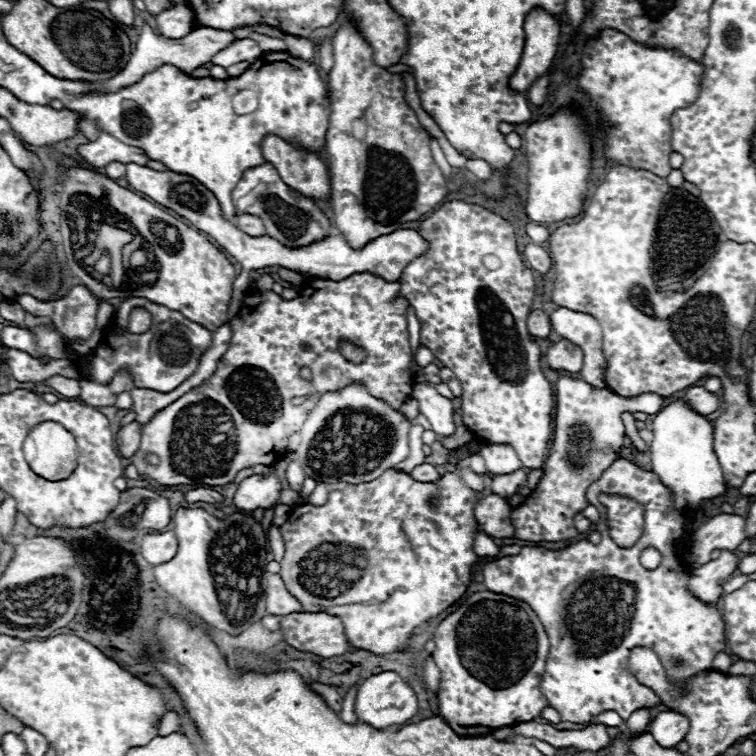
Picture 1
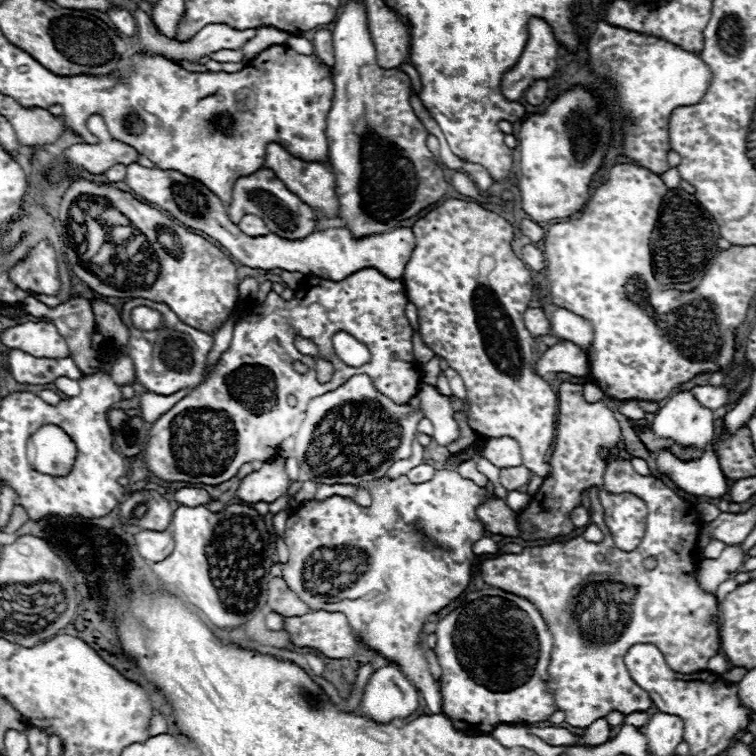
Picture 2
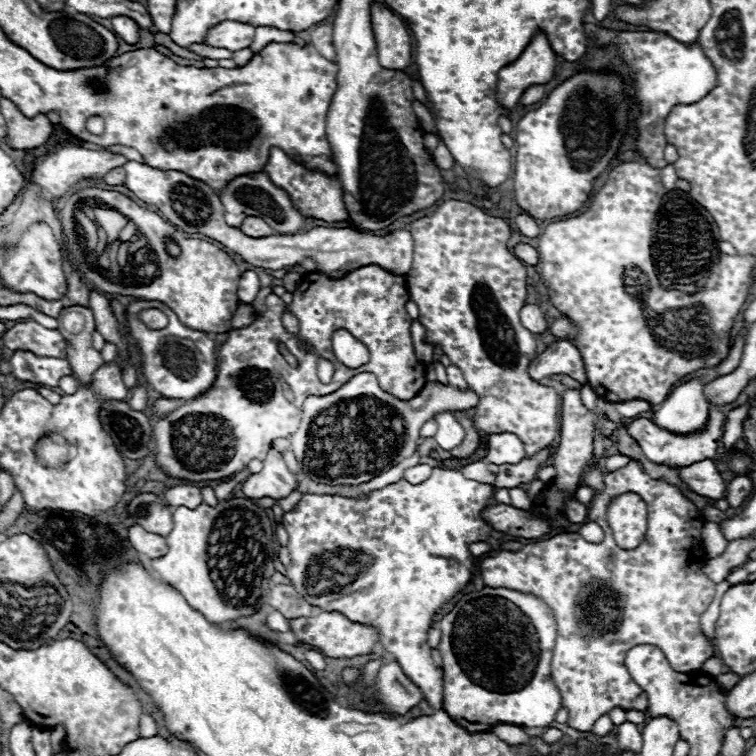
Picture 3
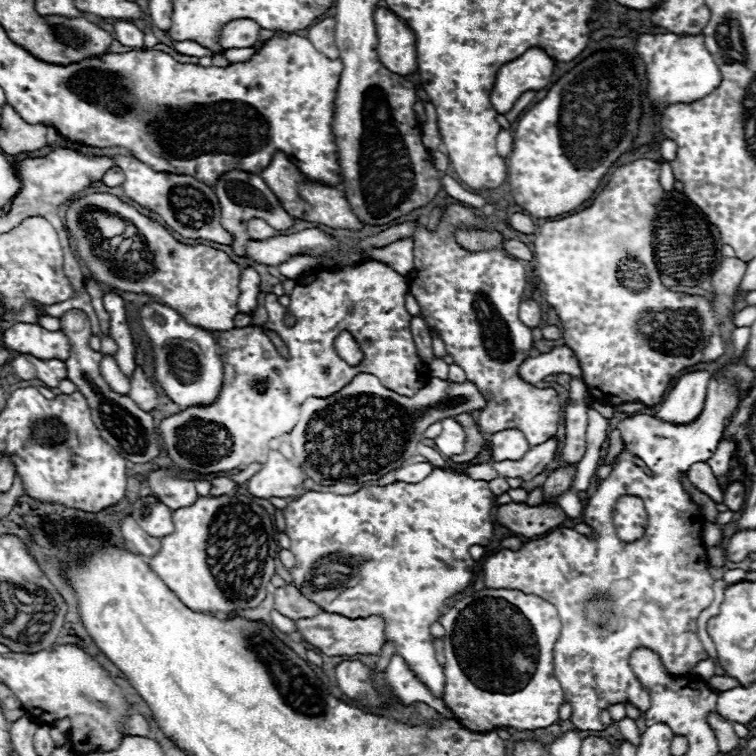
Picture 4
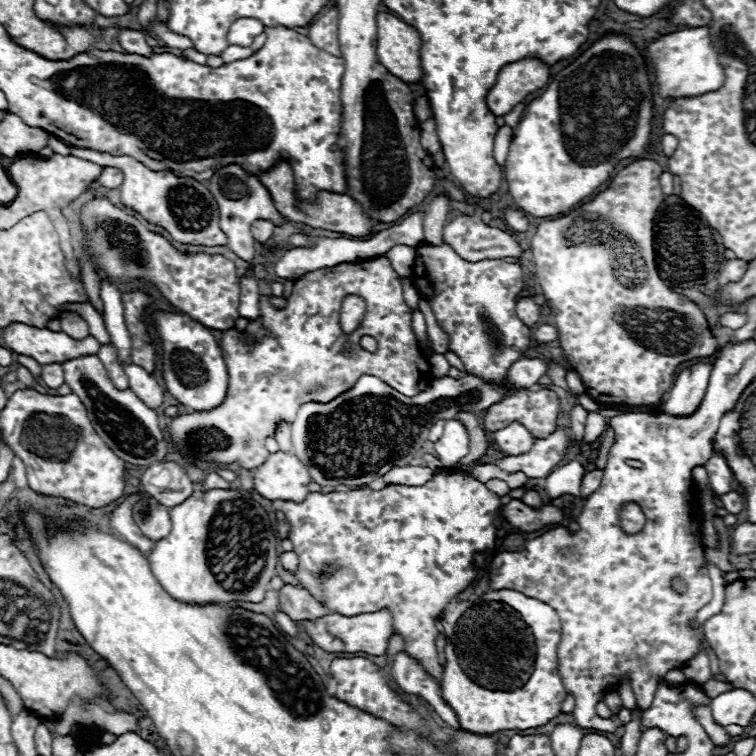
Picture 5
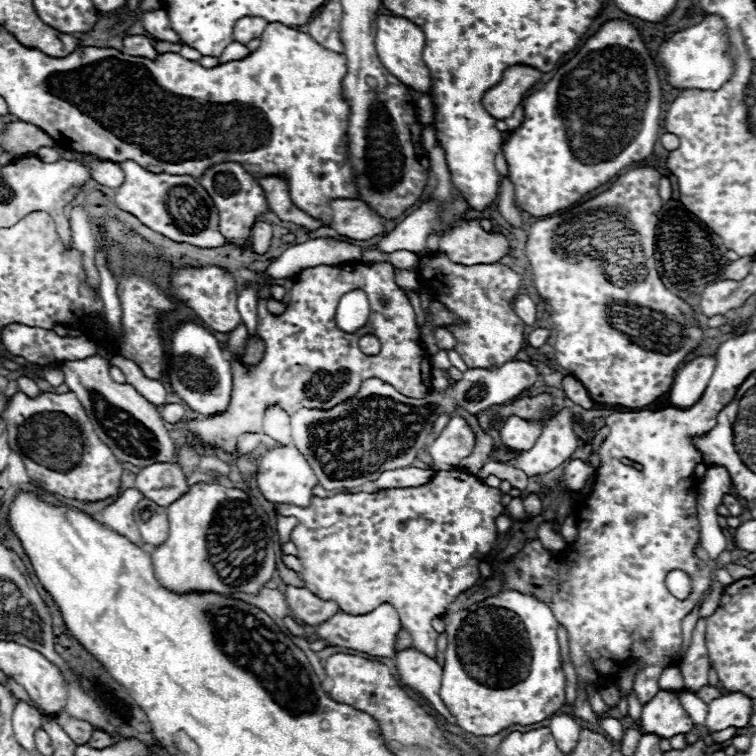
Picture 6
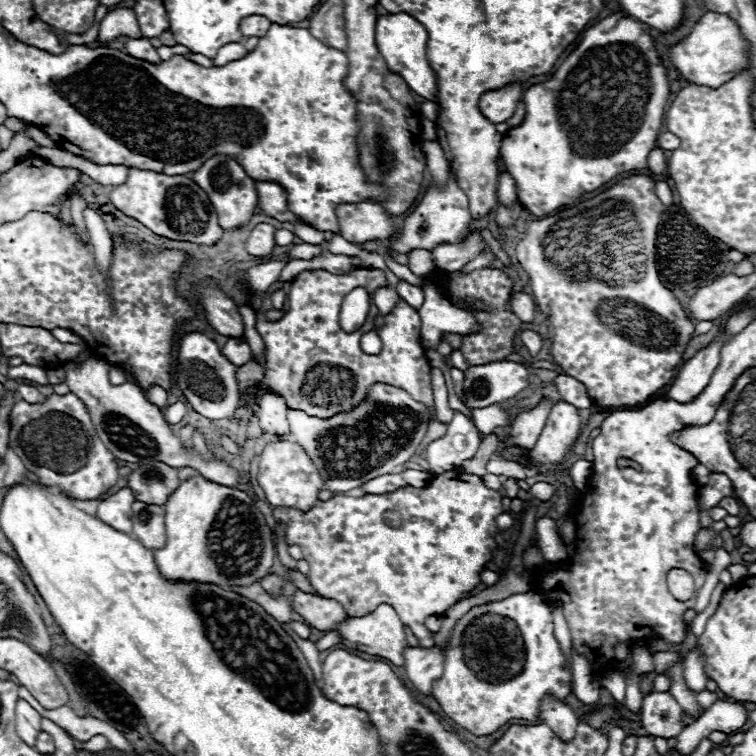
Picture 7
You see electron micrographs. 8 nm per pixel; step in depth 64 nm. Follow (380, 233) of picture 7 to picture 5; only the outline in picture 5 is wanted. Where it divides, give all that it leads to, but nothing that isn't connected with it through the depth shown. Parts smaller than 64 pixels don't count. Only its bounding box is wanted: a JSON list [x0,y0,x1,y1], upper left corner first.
[260,160,374,236]

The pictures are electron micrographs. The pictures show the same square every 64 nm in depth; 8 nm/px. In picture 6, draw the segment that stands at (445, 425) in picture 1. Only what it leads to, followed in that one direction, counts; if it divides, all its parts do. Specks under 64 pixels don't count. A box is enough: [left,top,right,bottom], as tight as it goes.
[430,416,474,470]

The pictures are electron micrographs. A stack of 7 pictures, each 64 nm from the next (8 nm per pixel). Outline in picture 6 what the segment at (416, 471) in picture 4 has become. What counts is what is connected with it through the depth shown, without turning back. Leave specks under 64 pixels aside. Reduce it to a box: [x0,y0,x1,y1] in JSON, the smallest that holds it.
[376,466,434,490]

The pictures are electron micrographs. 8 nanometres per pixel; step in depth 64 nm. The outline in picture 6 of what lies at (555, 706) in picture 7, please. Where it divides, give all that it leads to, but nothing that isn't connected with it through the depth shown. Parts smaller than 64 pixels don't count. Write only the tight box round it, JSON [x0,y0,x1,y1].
[550,714,580,754]

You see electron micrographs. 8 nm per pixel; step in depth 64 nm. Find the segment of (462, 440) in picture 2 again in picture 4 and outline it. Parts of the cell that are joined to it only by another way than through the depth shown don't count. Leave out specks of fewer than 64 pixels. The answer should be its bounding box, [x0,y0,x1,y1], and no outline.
[452,414,484,462]

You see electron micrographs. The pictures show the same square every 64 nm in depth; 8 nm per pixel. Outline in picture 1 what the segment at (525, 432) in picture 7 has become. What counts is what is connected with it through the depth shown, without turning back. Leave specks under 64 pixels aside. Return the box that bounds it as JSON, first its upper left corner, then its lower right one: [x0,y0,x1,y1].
[480,444,522,476]

